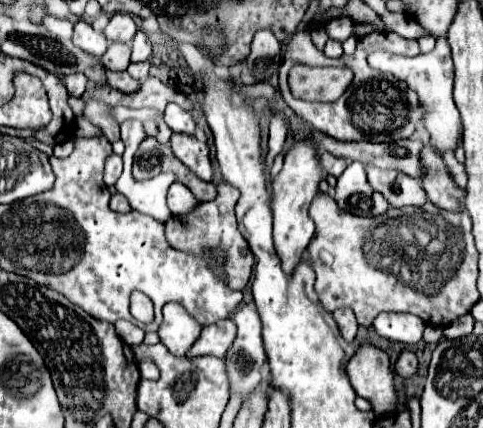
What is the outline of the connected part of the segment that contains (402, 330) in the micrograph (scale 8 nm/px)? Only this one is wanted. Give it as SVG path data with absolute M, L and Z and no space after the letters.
M382 312L374 320L374 328L380 336L388 340L396 340L402 344L416 344L422 340L422 332L426 324L422 318L414 314L400 314L400 312Z

